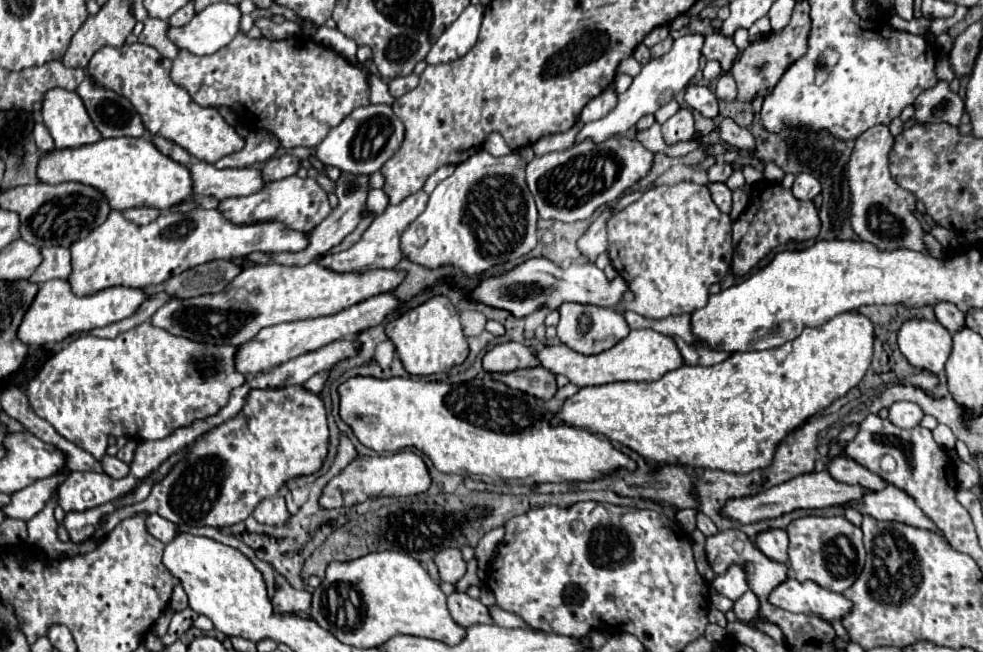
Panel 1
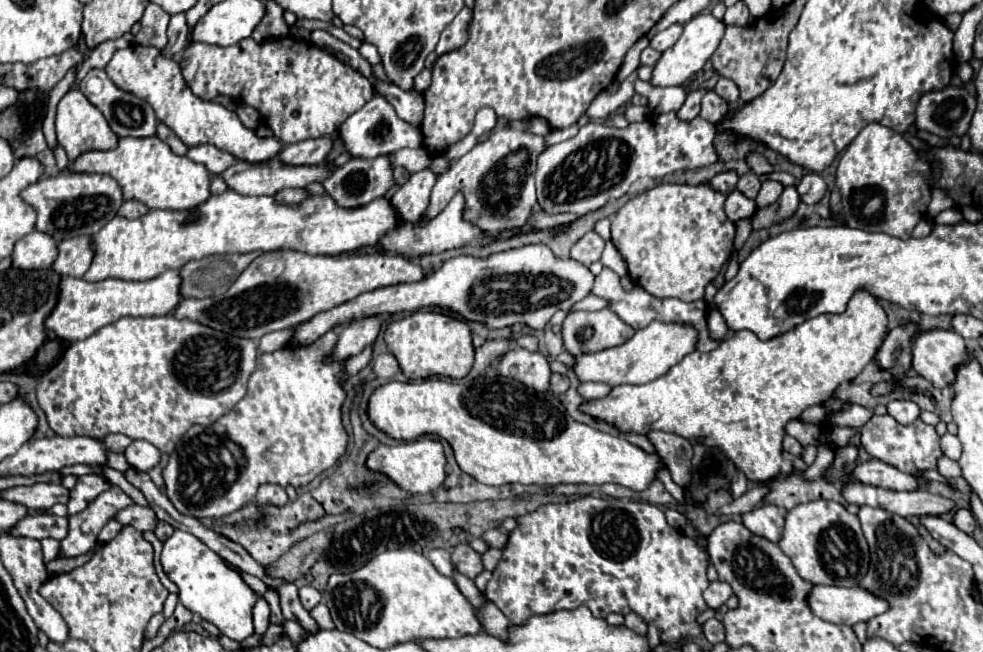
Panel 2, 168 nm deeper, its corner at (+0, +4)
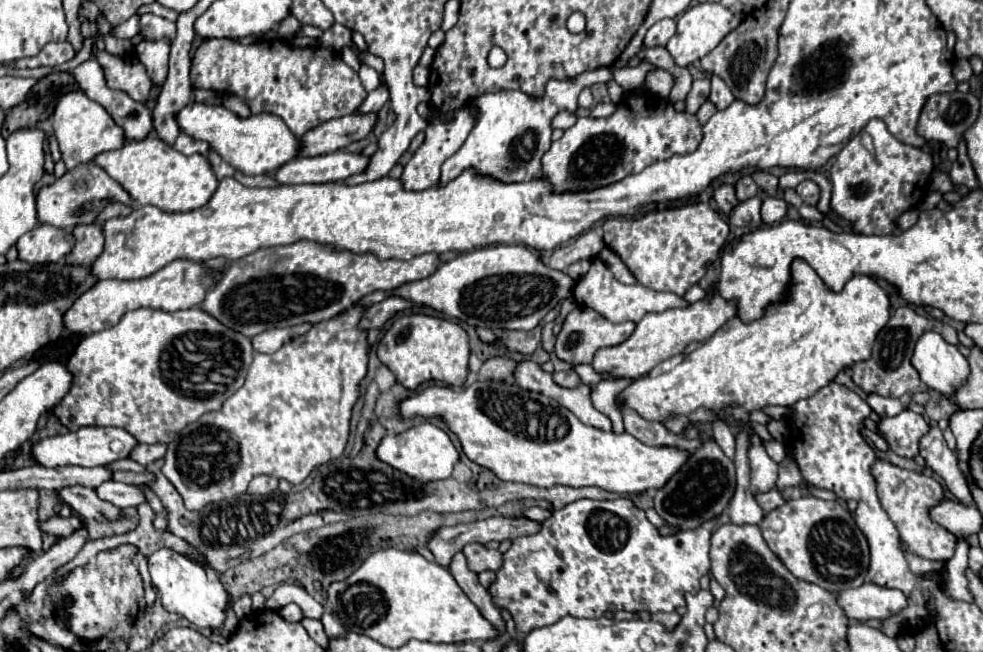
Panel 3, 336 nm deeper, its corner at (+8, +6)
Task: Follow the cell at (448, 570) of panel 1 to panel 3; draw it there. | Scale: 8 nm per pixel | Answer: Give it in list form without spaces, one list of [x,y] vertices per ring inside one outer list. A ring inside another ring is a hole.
[[[468,543],[468,545],[462,549],[462,553],[466,555],[468,569],[474,571],[474,573],[486,571],[486,569],[496,571],[496,569],[502,565],[502,553],[500,553],[500,551],[486,549],[486,547],[480,545],[480,543]]]

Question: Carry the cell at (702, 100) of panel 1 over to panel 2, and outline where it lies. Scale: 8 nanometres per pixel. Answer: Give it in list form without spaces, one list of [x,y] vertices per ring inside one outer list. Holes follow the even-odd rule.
[[[708,91],[702,99],[700,117],[710,123],[718,123],[726,113],[728,113],[728,103],[722,97],[718,97],[714,91]]]

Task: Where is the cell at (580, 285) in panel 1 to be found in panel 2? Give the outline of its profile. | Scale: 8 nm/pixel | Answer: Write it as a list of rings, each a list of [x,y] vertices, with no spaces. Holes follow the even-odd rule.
[[[526,245],[502,253],[492,253],[488,257],[460,255],[448,259],[436,273],[422,281],[376,289],[374,293],[364,293],[346,305],[318,313],[310,321],[296,327],[292,343],[310,345],[326,331],[338,325],[346,325],[352,319],[418,311],[422,307],[448,309],[462,315],[466,321],[478,321],[488,329],[512,327],[516,323],[528,325],[530,329],[544,329],[556,311],[570,311],[576,301],[584,299],[590,293],[592,283],[594,277],[588,267],[574,259],[556,257],[546,245]]]

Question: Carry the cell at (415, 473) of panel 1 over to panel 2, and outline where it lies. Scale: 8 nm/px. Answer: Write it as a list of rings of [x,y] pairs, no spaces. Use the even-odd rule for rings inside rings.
[[[418,437],[414,441],[406,441],[398,445],[380,445],[370,453],[366,465],[374,471],[388,475],[398,487],[410,493],[430,493],[438,489],[446,479],[444,445],[432,437]]]

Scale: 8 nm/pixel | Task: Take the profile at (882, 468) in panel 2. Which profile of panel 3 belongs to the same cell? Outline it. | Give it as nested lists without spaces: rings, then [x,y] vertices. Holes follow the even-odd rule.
[[[880,459],[872,465],[870,471],[878,485],[878,499],[884,507],[884,511],[894,521],[896,529],[900,531],[900,539],[902,539],[902,545],[906,547],[906,551],[920,555],[924,559],[948,561],[954,555],[956,537],[950,531],[946,531],[944,527],[940,527],[938,523],[930,521],[930,517],[928,517],[928,509],[934,503],[944,499],[940,483],[932,477],[926,477],[922,473],[914,473],[908,469],[900,469],[896,465],[892,465],[888,461],[880,461]]]

